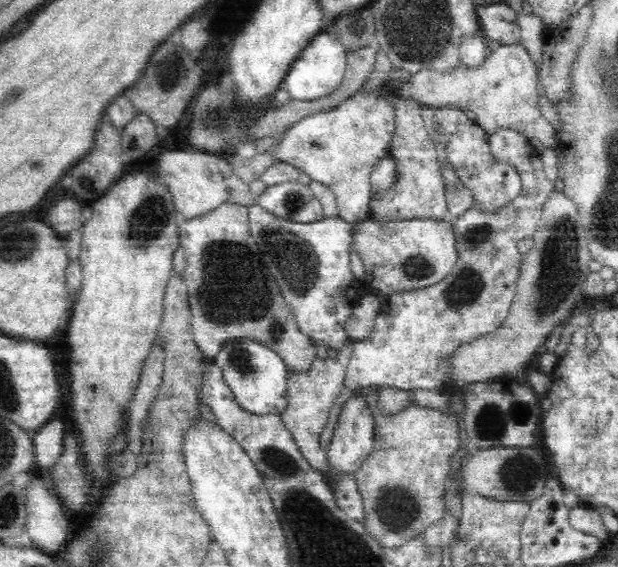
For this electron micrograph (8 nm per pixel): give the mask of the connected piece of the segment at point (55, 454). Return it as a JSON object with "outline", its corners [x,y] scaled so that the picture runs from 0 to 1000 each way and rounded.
{"outline":[[[86,735],[73,751],[50,765],[55,817],[65,827],[84,831],[102,799],[100,744]]]}

